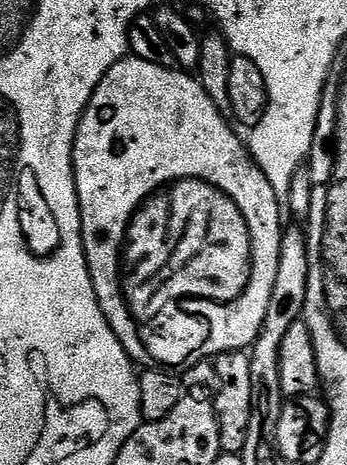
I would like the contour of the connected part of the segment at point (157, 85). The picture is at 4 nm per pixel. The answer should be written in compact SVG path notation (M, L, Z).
M127 56L118 61L94 89L94 95L90 97L74 137L74 183L82 221L84 256L88 272L92 276L92 284L96 288L96 300L108 300L112 306L116 306L116 326L110 326L112 332L116 332L118 338L122 332L121 336L126 338L126 342L135 342L134 326L130 326L130 318L126 318L126 306L122 306L122 298L118 298L118 241L122 238L122 226L126 226L130 210L134 210L138 198L142 198L146 190L161 191L162 186L169 182L178 182L181 178L189 180L193 175L199 176L199 180L209 179L215 182L220 192L224 192L234 201L236 208L242 213L244 224L248 226L250 279L242 295L216 315L212 344L245 351L257 340L264 324L264 316L268 312L268 299L272 296L276 268L279 267L280 244L284 233L284 206L273 191L272 184L268 184L268 176L264 176L264 172L260 172L255 164L247 143L238 139L237 132L230 127L216 104L212 104L208 92L204 92L202 83L193 73L185 74L178 69L148 64L148 60Z

